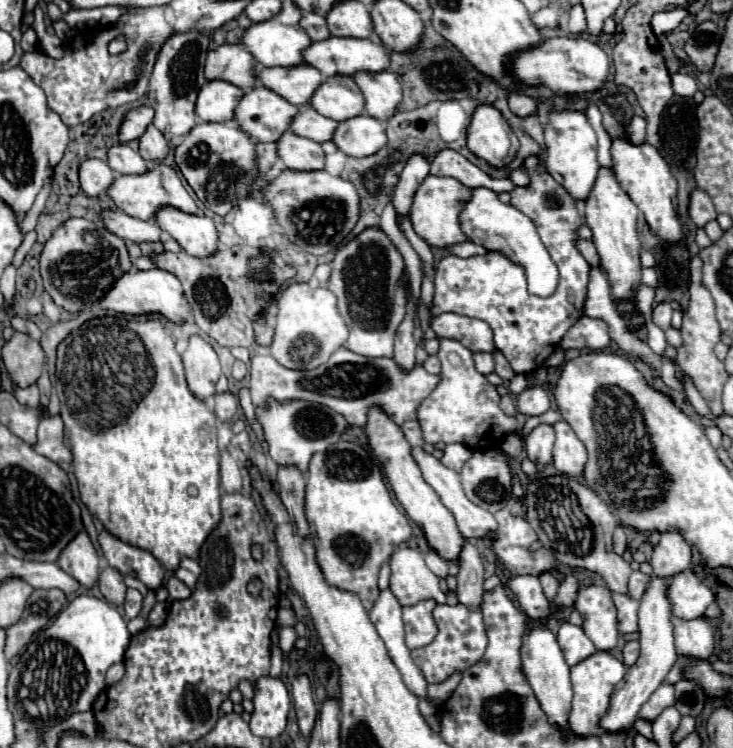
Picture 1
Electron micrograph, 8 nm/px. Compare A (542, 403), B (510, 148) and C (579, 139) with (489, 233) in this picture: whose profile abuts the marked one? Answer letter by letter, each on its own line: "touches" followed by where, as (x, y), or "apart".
A: apart
B: apart
C: apart

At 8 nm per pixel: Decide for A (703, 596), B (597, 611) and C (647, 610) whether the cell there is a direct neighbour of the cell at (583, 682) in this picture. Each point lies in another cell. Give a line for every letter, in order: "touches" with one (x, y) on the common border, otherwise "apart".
A: apart
B: touches (605, 650)
C: touches (609, 704)

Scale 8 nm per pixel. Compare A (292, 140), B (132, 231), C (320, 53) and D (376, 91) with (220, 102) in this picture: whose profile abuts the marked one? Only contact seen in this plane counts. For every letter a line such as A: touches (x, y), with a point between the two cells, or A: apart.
A: apart
B: apart
C: apart
D: apart

